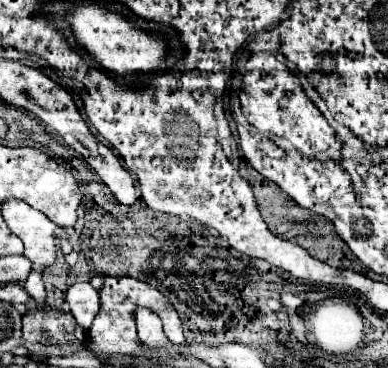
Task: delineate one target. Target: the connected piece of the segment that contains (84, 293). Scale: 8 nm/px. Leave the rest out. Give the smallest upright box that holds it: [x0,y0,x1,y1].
[67,283,99,329]

